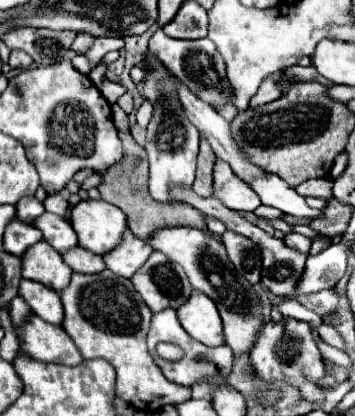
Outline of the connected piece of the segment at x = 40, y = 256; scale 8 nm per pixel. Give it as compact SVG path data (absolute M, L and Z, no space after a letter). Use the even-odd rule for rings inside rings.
M39 241L37 245L31 245L23 257L23 277L39 281L55 291L63 291L69 285L71 279L71 267L65 265L63 257L51 249L45 241Z

